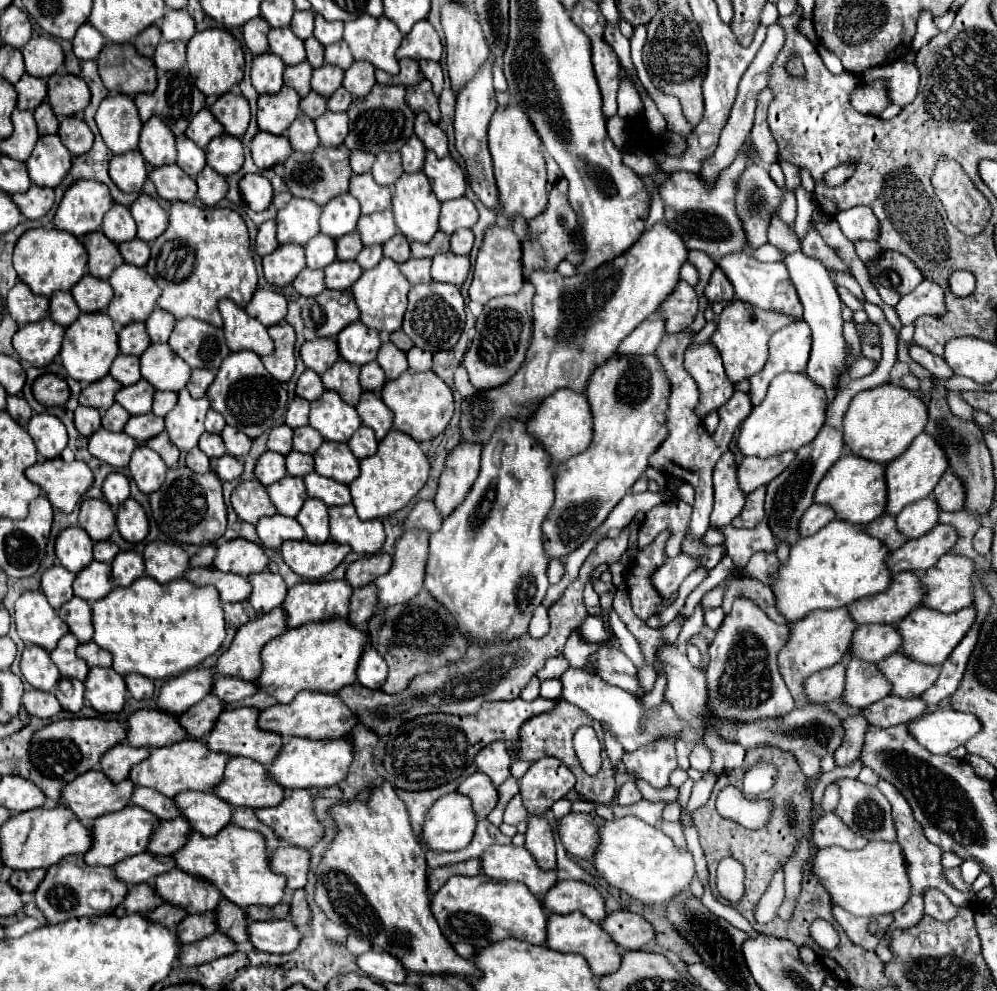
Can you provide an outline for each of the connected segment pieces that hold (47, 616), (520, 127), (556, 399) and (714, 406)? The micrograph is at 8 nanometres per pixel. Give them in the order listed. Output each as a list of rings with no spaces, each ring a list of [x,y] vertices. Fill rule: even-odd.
[[[40,590],[24,592],[16,600],[14,622],[24,644],[38,644],[46,652],[52,652],[58,640],[68,632],[68,626],[58,618]]]
[[[514,104],[498,108],[490,118],[488,148],[494,162],[494,176],[500,192],[502,216],[512,218],[514,214],[522,214],[528,220],[538,216],[548,204],[546,158],[542,140],[538,138],[534,124],[530,124],[530,118],[526,118],[526,112],[518,110],[518,106]]]
[[[566,388],[556,390],[554,394],[542,400],[528,426],[530,434],[534,434],[534,438],[538,438],[550,452],[554,464],[564,462],[574,454],[580,454],[592,442],[592,414],[590,404],[586,402],[586,392],[574,392]]]
[[[712,342],[692,344],[686,350],[686,370],[700,388],[698,414],[704,418],[710,410],[718,410],[734,394],[734,384],[726,378],[722,358]]]

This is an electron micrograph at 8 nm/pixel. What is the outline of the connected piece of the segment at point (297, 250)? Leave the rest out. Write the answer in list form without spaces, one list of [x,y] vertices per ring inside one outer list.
[[[300,244],[278,246],[272,254],[262,258],[262,266],[264,266],[266,282],[270,282],[272,286],[278,286],[278,288],[284,288],[284,286],[292,284],[292,280],[306,266],[304,248]]]

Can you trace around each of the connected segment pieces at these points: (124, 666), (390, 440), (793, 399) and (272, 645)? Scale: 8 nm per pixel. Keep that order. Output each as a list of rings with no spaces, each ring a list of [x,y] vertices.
[[[142,576],[128,588],[114,588],[106,598],[92,606],[94,642],[114,656],[118,674],[142,674],[150,680],[174,678],[206,656],[218,652],[226,638],[220,596],[214,586],[198,588],[184,578],[170,584]]]
[[[390,430],[390,434],[386,434],[386,438],[378,444],[378,452],[360,460],[360,476],[350,484],[352,504],[358,516],[362,520],[372,520],[402,510],[426,484],[428,468],[428,458],[420,450],[418,442],[404,432]]]
[[[780,374],[770,382],[766,398],[752,408],[748,418],[742,422],[738,446],[744,456],[768,458],[786,450],[798,450],[812,442],[826,420],[826,390],[812,382],[808,374]]]
[[[330,618],[330,622],[310,622],[306,626],[288,628],[262,648],[264,670],[260,674],[260,686],[280,704],[292,702],[302,690],[338,692],[342,686],[356,682],[358,662],[366,644],[370,644],[370,634],[366,630],[354,630],[346,618]]]

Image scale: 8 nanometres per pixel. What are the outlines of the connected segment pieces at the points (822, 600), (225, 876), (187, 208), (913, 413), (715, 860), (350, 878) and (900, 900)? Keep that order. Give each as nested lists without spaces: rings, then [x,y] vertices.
[[[836,518],[816,534],[800,538],[790,548],[790,560],[786,566],[780,566],[780,576],[774,584],[778,610],[788,622],[796,622],[812,610],[834,610],[864,596],[878,594],[886,590],[892,578],[886,558],[886,546],[882,546],[882,542],[874,542],[868,534],[862,534],[860,524]]]
[[[226,826],[222,832],[218,832],[212,838],[206,838],[198,832],[192,832],[188,836],[186,846],[182,846],[178,852],[172,854],[176,860],[176,866],[184,872],[190,872],[194,876],[200,876],[204,880],[210,880],[226,900],[246,908],[252,904],[262,906],[276,906],[282,902],[286,878],[282,874],[274,874],[270,870],[270,856],[266,854],[266,840],[260,832],[246,830],[240,826]]]
[[[174,202],[168,216],[168,228],[150,244],[150,262],[144,266],[162,290],[158,306],[174,314],[176,320],[192,316],[222,326],[216,308],[218,300],[228,298],[244,308],[258,282],[246,224],[242,216],[230,208],[198,208],[184,202]]]
[[[882,384],[864,392],[858,392],[846,414],[844,414],[844,442],[850,452],[874,462],[890,462],[898,458],[910,446],[910,442],[926,426],[926,406],[924,402],[898,384]]]
[[[758,746],[758,748],[750,748],[746,752],[746,766],[740,768],[742,772],[750,766],[750,762],[756,762],[756,760],[770,760],[778,766],[778,780],[776,784],[766,792],[762,794],[764,800],[770,800],[772,802],[772,818],[768,820],[768,824],[760,830],[748,830],[744,828],[742,824],[734,822],[734,820],[728,820],[724,816],[718,814],[716,806],[714,806],[714,800],[716,800],[716,792],[720,792],[724,786],[730,786],[734,782],[736,788],[742,788],[740,784],[740,772],[726,772],[726,780],[716,780],[716,786],[710,794],[710,800],[706,802],[706,806],[698,808],[694,812],[694,822],[698,826],[698,836],[700,836],[700,846],[704,850],[704,856],[706,856],[706,862],[708,862],[708,884],[710,884],[710,890],[714,886],[714,874],[716,874],[716,868],[720,864],[722,858],[726,856],[732,856],[736,858],[738,862],[744,864],[744,870],[746,870],[746,894],[744,894],[744,900],[734,904],[734,908],[744,916],[748,918],[750,922],[754,922],[752,918],[752,910],[756,906],[756,902],[760,900],[760,896],[766,892],[774,872],[782,866],[786,866],[786,862],[794,856],[796,852],[796,846],[798,842],[806,836],[808,840],[812,840],[812,794],[808,792],[806,788],[806,776],[802,774],[794,754],[786,754],[786,750],[770,750],[770,746]]]
[[[382,782],[366,804],[348,802],[332,808],[338,834],[316,868],[316,904],[324,914],[346,928],[352,936],[362,936],[402,960],[404,968],[416,974],[478,974],[472,960],[462,958],[440,932],[430,910],[426,886],[424,846],[414,836],[404,802],[390,782]]]
[[[874,840],[862,850],[846,850],[838,846],[822,848],[814,856],[812,870],[830,892],[832,904],[842,906],[854,916],[892,914],[910,900],[910,878],[906,876],[906,860],[898,842]]]

